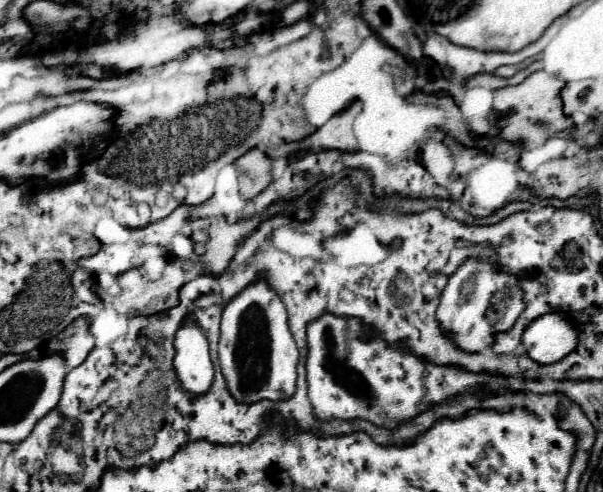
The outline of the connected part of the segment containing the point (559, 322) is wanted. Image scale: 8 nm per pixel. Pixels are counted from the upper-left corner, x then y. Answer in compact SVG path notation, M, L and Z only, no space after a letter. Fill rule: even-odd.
M547 313L535 319L523 333L521 345L525 353L539 365L561 361L577 345L579 329L563 313Z

